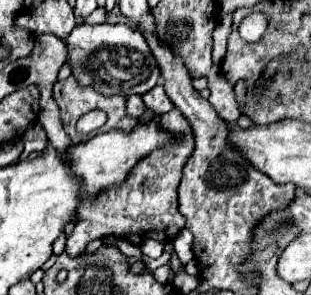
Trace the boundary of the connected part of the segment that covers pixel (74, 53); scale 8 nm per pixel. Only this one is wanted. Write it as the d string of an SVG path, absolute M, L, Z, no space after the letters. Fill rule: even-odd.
M124 23L102 25L78 25L68 37L68 61L80 85L94 87L102 95L144 95L156 87L160 79L160 67L146 45L144 35Z

